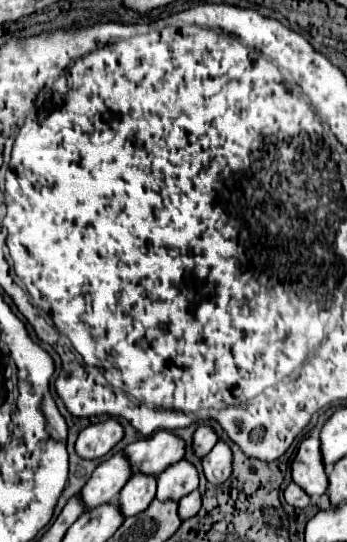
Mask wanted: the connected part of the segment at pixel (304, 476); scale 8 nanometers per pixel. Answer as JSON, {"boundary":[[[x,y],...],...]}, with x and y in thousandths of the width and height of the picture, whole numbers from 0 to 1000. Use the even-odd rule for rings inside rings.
{"boundary":[[[888,806],[865,817],[865,828],[841,851],[841,887],[870,899],[893,917],[922,917],[945,902],[945,880],[922,839],[922,817],[911,806]]]}

